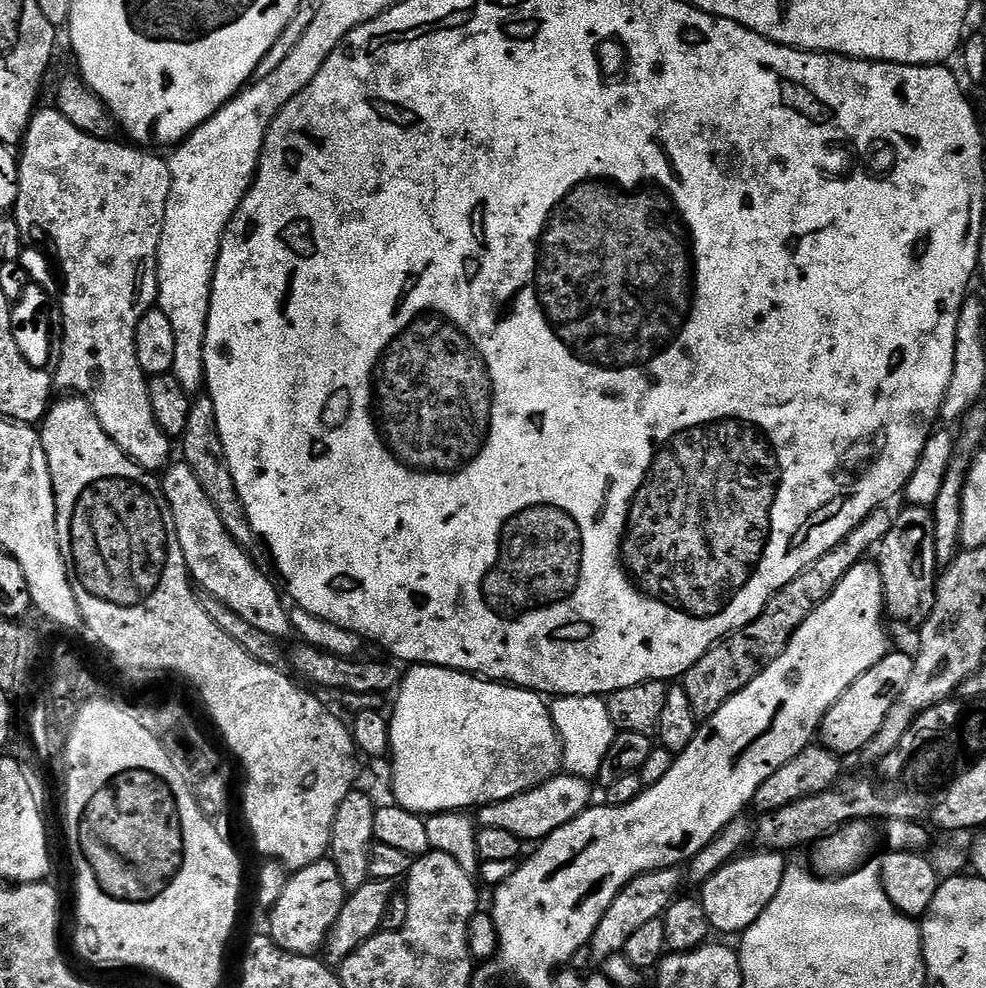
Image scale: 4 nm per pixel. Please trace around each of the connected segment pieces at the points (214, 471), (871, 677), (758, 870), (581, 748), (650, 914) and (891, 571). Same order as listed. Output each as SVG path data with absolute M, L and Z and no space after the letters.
M200 394L193 399L190 418L186 418L186 430L178 438L178 452L183 463L194 470L202 490L206 490L206 498L214 502L214 510L218 510L218 518L222 518L222 526L237 542L245 546L251 545L254 533L250 526L250 518L246 518L246 506L242 506L242 498L238 494L238 486L234 486L234 474L230 474L230 466L226 462L226 454L222 446L222 438L218 434L218 418L214 414L214 402L207 394Z
M889 651L882 662L870 666L870 670L866 670L866 674L854 681L850 690L846 690L846 694L842 694L842 698L830 706L818 729L819 743L841 758L852 756L855 752L856 755L863 753L866 742L870 742L870 738L882 730L882 722L886 722L890 706L894 706L902 690L906 690L906 681L910 679L912 671L914 659L909 653L907 656L904 652Z
M756 850L753 856L740 854L731 860L714 878L710 878L699 889L698 899L702 910L706 910L708 927L713 933L736 932L742 934L764 912L770 902L774 902L774 894L778 894L778 886L784 881L786 871L785 853Z
M560 696L553 700L550 711L560 736L563 771L569 776L595 778L618 731L610 722L607 703L598 696Z
M679 867L659 868L653 872L644 872L640 876L634 877L617 894L614 902L610 902L606 914L602 914L602 922L598 922L592 935L590 953L592 952L593 958L597 962L603 962L619 957L623 953L628 939L638 929L646 926L646 922L654 922L663 917L664 911L668 909L674 897L681 891L681 889L679 890L680 880L682 884L682 872Z
M904 506L892 517L892 525L874 552L874 563L880 568L884 583L884 610L889 621L909 624L912 630L930 618L936 601L938 561L934 542L932 509Z

